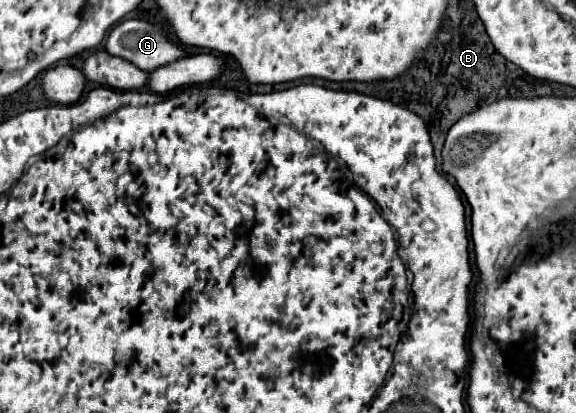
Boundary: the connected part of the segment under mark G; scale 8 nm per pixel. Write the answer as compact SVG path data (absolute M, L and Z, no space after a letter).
M132 18L132 20L124 20L122 24L118 24L110 36L108 36L108 42L106 42L106 50L112 54L112 56L120 56L132 64L136 64L138 68L146 70L146 72L152 72L160 66L168 66L180 58L184 58L184 50L180 44L172 42L168 38L168 34L164 32L162 26L158 24L152 24L148 20L140 20L140 18Z

